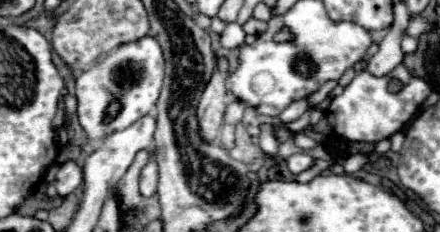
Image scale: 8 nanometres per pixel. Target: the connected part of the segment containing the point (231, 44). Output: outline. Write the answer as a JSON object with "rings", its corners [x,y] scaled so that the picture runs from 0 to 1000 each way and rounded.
{"rings":[[[518,99],[509,142],[500,151],[502,194],[511,207],[527,211],[555,190],[559,142],[541,99]]]}

